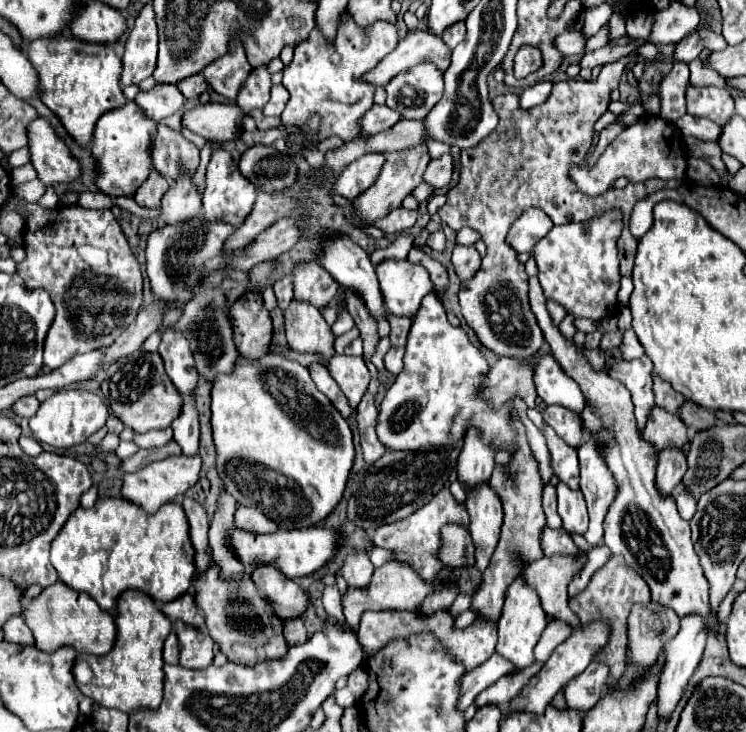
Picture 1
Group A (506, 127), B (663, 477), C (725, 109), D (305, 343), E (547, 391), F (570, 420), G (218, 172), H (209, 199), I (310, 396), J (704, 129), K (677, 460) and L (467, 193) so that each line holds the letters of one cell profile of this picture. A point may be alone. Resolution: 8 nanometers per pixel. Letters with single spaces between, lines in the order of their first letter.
A L
B K
C
D
E
F
G H
I
J

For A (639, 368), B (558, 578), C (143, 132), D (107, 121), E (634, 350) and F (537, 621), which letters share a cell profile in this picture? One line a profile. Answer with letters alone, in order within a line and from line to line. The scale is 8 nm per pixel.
A
B
C D
E
F

